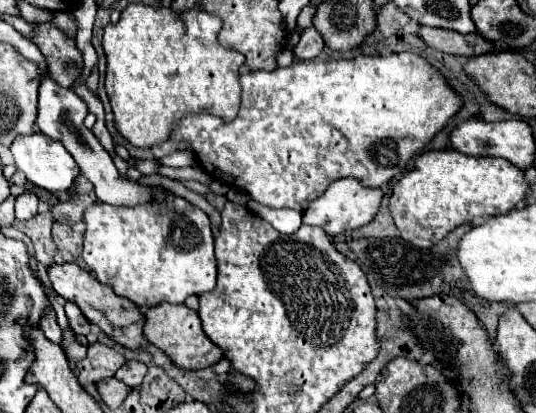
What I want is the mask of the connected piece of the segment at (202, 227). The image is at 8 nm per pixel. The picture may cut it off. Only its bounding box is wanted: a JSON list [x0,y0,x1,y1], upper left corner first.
[83,194,217,308]

